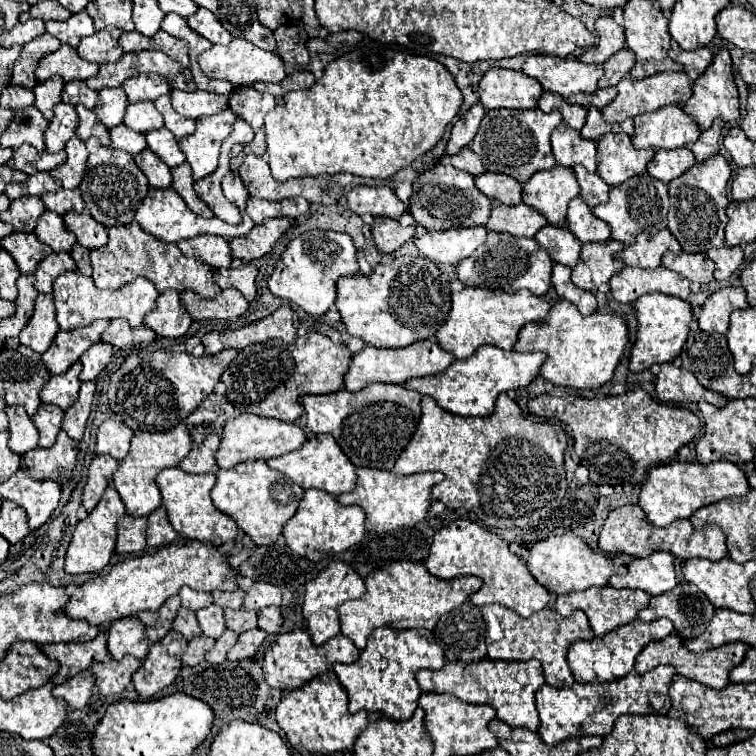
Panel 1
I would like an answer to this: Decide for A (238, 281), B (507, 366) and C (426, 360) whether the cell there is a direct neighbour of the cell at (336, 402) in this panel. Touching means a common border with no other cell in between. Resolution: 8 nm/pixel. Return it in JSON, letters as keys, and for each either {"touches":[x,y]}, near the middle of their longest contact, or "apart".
{"A":"apart","B":{"touches":[412,389]},"C":{"touches":[371,384]}}

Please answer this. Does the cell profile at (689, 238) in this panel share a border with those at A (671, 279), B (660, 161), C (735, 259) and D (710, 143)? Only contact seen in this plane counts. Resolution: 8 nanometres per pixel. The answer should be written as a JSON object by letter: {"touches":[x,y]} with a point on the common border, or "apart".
{"A":"apart","B":{"touches":[682,173]},"C":{"touches":[714,247]},"D":{"touches":[707,158]}}

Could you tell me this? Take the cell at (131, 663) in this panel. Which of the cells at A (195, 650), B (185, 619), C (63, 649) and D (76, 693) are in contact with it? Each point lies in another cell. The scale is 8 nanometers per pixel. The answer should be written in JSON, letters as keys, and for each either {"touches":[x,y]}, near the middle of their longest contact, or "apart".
{"A":"apart","B":"apart","C":{"touches":[99,661]},"D":{"touches":[94,679]}}

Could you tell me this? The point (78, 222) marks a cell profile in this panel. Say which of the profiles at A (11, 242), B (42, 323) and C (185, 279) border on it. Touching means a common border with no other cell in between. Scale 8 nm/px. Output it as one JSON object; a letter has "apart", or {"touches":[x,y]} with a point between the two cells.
{"A":"apart","B":"apart","C":{"touches":[103,244]}}

